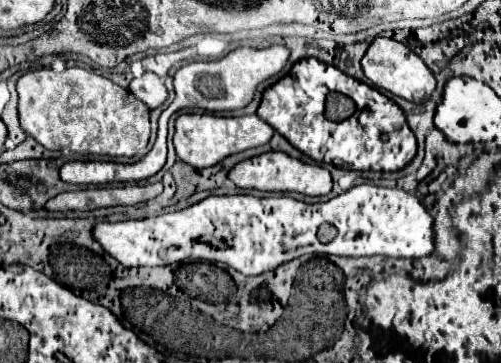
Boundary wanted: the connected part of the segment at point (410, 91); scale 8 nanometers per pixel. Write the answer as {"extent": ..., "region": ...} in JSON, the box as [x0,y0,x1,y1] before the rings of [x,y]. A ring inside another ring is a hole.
{"extent":[361,37,435,101],"region":[[[377,37],[371,43],[371,47],[367,49],[365,57],[361,59],[361,65],[363,65],[365,77],[371,79],[379,89],[385,89],[407,101],[423,101],[435,89],[435,77],[433,77],[431,69],[421,61],[421,57],[417,57],[409,47],[405,47],[403,43],[397,43],[393,39]]]}

